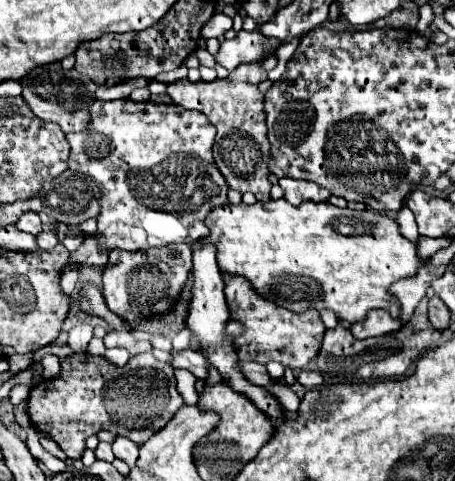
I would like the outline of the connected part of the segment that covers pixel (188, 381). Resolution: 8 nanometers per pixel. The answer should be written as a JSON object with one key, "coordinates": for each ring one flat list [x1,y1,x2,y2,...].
{"coordinates":[[175,369,174,375,177,382,177,390,182,395,184,403,188,405,197,404,199,401,195,388,197,378,191,372,183,369]]}

